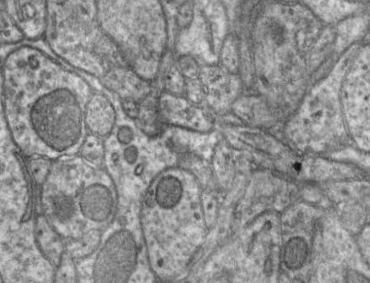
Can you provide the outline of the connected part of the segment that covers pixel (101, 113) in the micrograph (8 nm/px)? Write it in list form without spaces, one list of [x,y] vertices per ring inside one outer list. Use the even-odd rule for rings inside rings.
[[[93,92],[85,110],[85,122],[89,133],[101,138],[108,136],[115,123],[115,111],[108,99]]]

